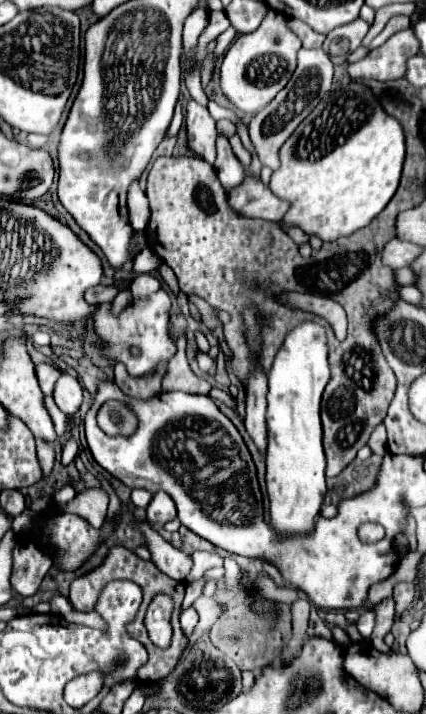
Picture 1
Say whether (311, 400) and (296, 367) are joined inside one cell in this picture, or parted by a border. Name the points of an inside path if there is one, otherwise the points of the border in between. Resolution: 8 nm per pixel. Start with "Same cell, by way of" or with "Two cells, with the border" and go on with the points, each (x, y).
Same cell, by way of (304, 385)

